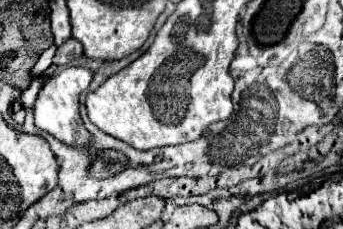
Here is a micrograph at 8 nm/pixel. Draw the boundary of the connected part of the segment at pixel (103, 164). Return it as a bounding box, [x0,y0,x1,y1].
[88,149,128,179]

